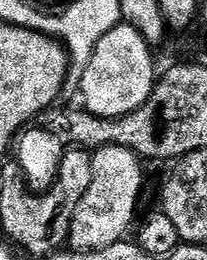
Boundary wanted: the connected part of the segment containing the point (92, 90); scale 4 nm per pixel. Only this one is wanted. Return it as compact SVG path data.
M115 25L97 43L93 55L82 66L83 101L85 109L99 117L123 117L137 111L154 90L157 82L152 46L133 27Z

